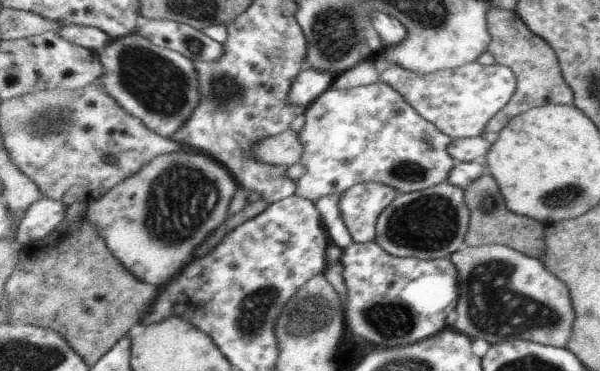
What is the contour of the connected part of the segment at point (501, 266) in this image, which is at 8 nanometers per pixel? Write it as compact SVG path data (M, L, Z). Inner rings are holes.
M504 245L465 246L462 250L454 251L449 259L458 271L460 281L456 318L450 324L456 332L461 332L471 339L481 338L490 345L501 340L522 339L551 347L566 346L574 320L568 291L566 285L547 271L540 260L527 257Z

